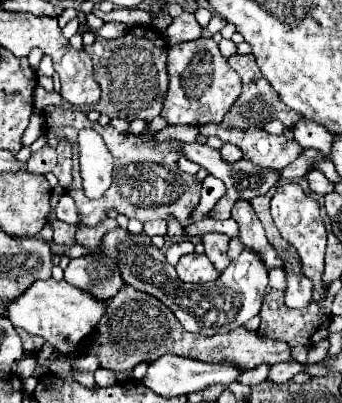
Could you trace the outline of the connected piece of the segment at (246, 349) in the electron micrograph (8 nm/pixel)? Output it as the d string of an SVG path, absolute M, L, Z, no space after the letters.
M131 286L121 288L115 298L105 300L105 316L93 328L93 334L87 336L79 346L77 352L71 356L85 356L93 354L99 358L101 368L109 368L113 372L131 372L139 362L153 362L163 354L177 354L189 356L201 362L231 362L237 364L241 370L255 368L259 364L277 364L289 360L289 346L279 340L263 338L257 332L249 332L243 326L221 334L221 336L201 336L187 332L173 312L159 302L155 296L139 292Z

